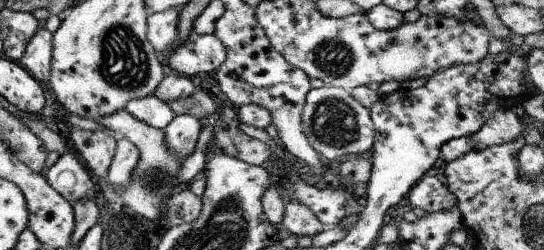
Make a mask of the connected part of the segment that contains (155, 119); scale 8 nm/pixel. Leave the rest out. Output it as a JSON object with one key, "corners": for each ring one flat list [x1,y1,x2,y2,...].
{"corners":[[147,95,141,99,129,99,125,103,124,111,127,111,134,119,149,125,150,127,163,130,172,120,174,114,167,104,159,101,155,95]]}

